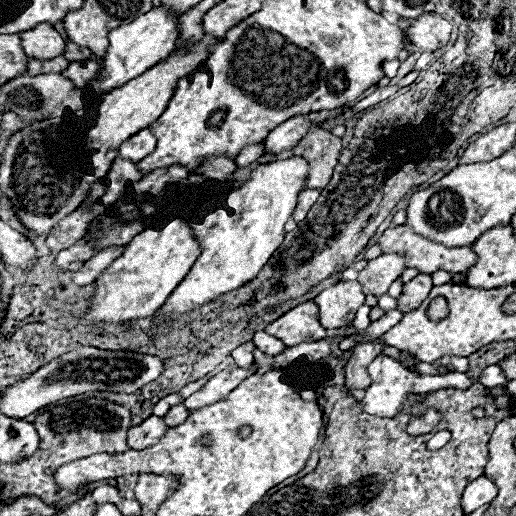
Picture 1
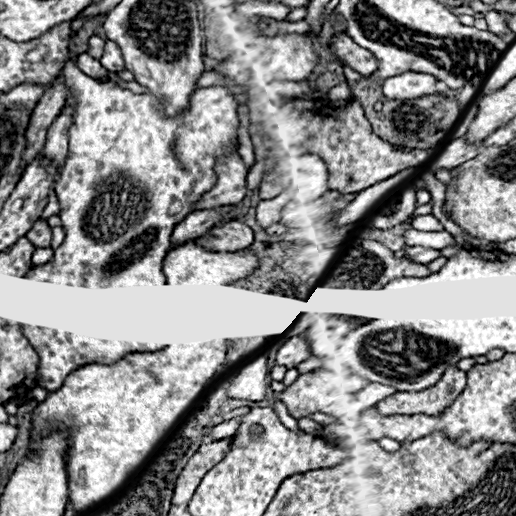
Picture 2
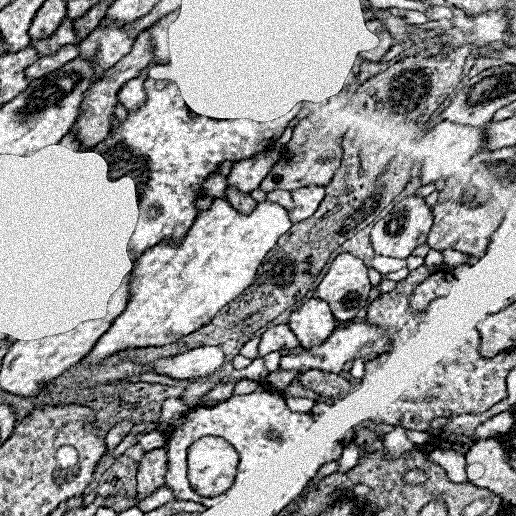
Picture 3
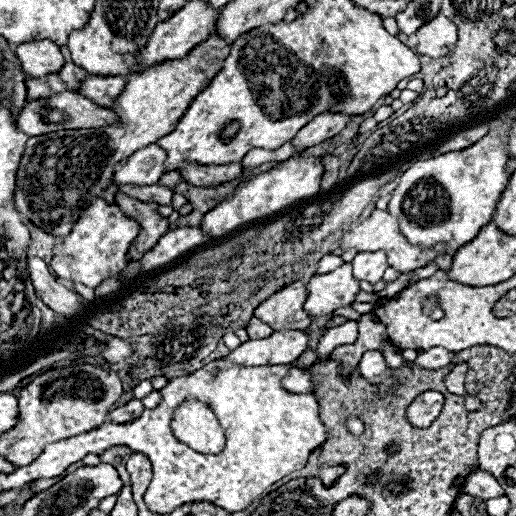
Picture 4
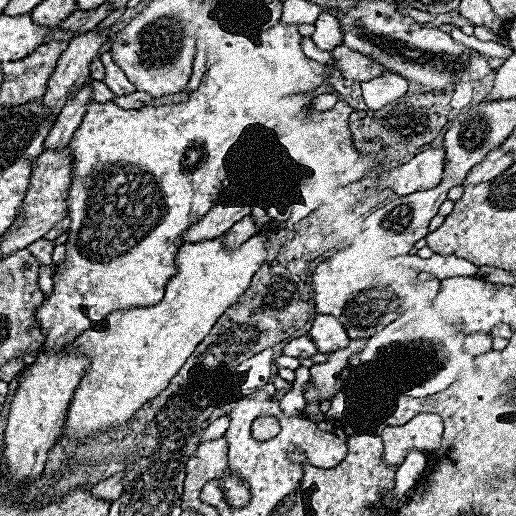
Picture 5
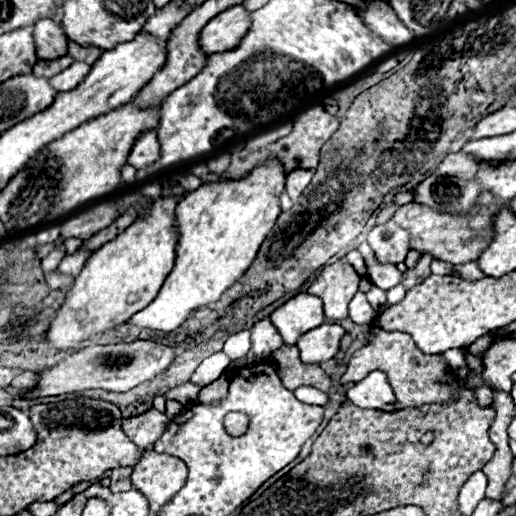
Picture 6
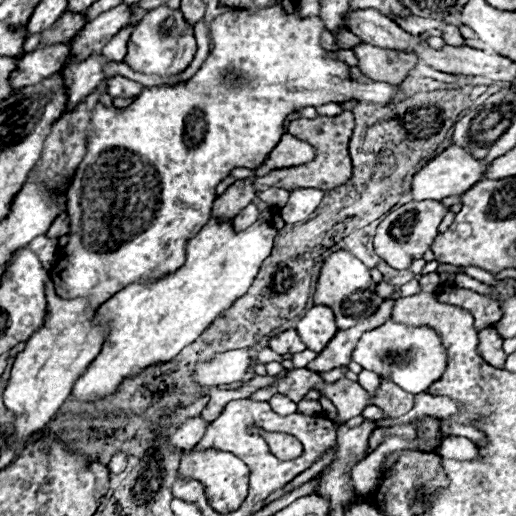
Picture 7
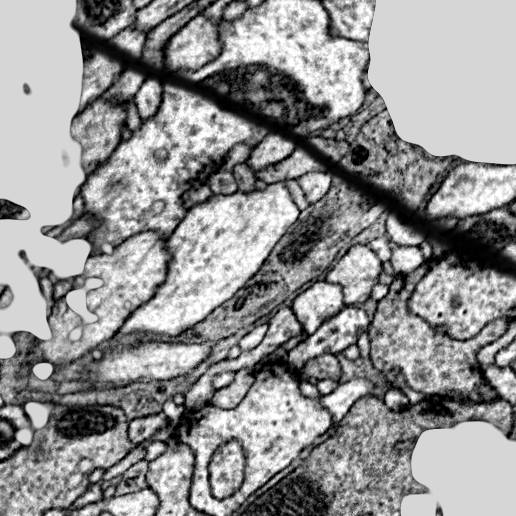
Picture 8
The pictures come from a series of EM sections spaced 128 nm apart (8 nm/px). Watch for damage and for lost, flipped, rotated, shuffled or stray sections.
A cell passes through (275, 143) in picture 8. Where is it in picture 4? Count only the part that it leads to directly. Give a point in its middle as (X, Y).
(327, 125)

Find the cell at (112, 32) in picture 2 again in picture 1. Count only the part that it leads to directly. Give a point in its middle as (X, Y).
(238, 6)

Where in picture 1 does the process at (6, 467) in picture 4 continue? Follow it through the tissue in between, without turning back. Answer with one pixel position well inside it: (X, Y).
(28, 505)

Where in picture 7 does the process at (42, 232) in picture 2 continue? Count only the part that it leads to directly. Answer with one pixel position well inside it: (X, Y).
(43, 247)

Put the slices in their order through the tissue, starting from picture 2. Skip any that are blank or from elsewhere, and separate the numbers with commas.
2, 5, 7, 3, 8, 6, 1, 4

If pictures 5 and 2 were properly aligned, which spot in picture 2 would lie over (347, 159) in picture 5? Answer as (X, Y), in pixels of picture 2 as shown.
(366, 164)

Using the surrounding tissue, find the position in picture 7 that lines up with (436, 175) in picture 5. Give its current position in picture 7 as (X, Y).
(441, 181)

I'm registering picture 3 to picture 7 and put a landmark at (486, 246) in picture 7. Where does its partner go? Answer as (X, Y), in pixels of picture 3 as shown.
(476, 229)

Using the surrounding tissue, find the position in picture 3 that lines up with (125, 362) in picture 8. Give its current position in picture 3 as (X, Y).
(114, 363)

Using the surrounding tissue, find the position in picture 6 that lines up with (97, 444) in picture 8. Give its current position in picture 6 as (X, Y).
(89, 443)

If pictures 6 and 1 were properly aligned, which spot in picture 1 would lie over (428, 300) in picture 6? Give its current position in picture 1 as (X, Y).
(432, 308)

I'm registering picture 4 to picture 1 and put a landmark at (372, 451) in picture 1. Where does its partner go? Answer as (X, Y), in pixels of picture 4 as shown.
(368, 444)

